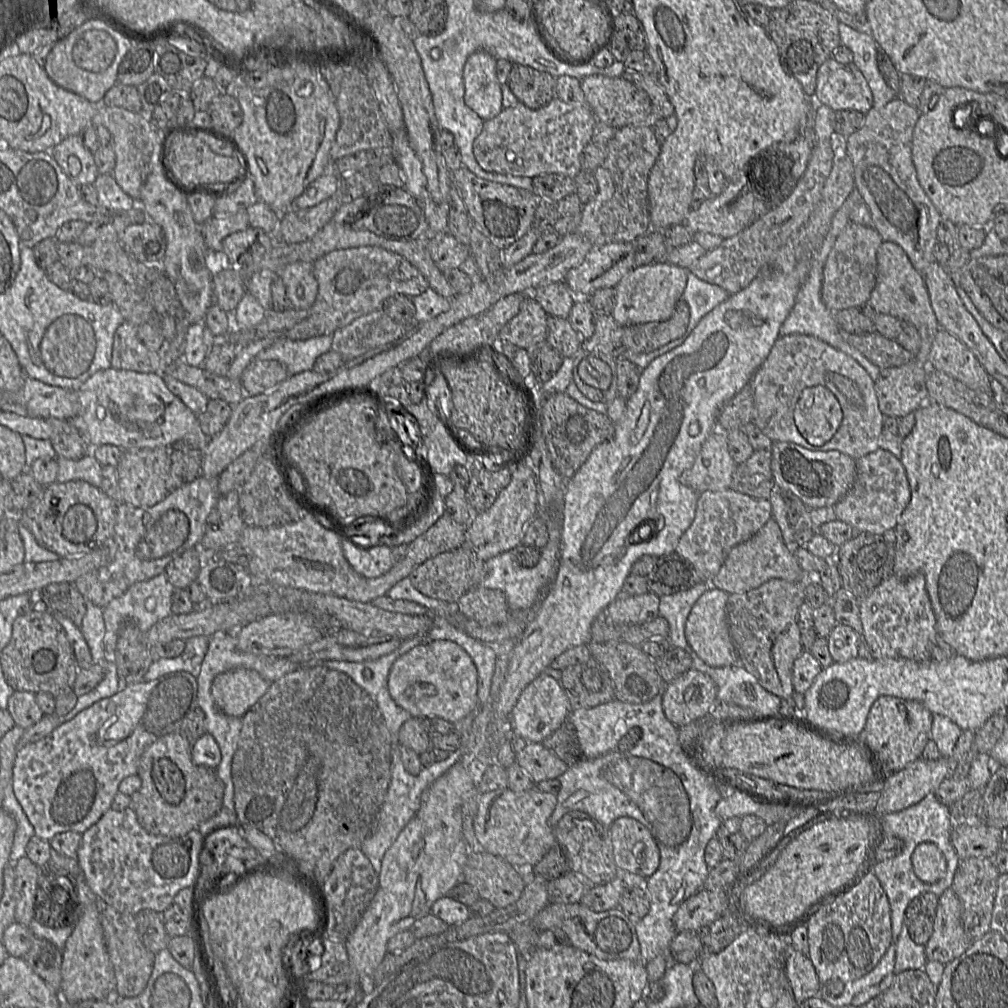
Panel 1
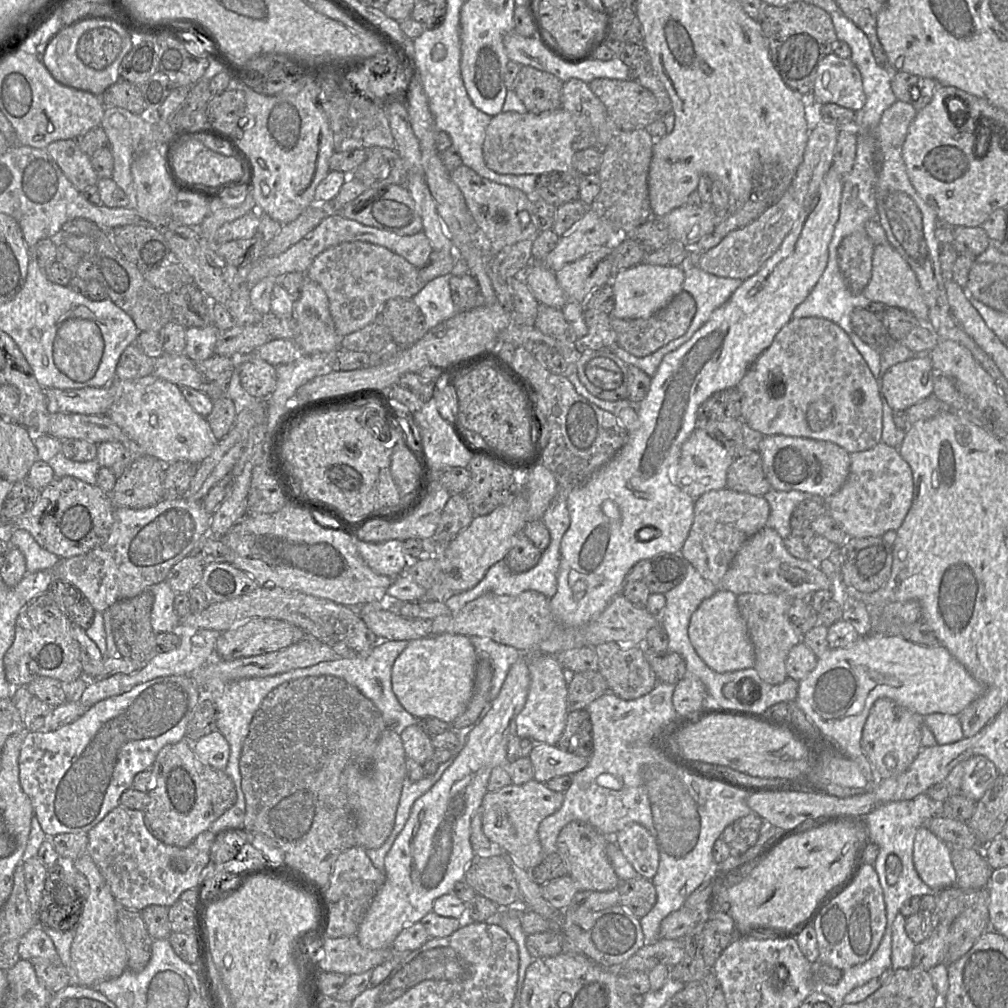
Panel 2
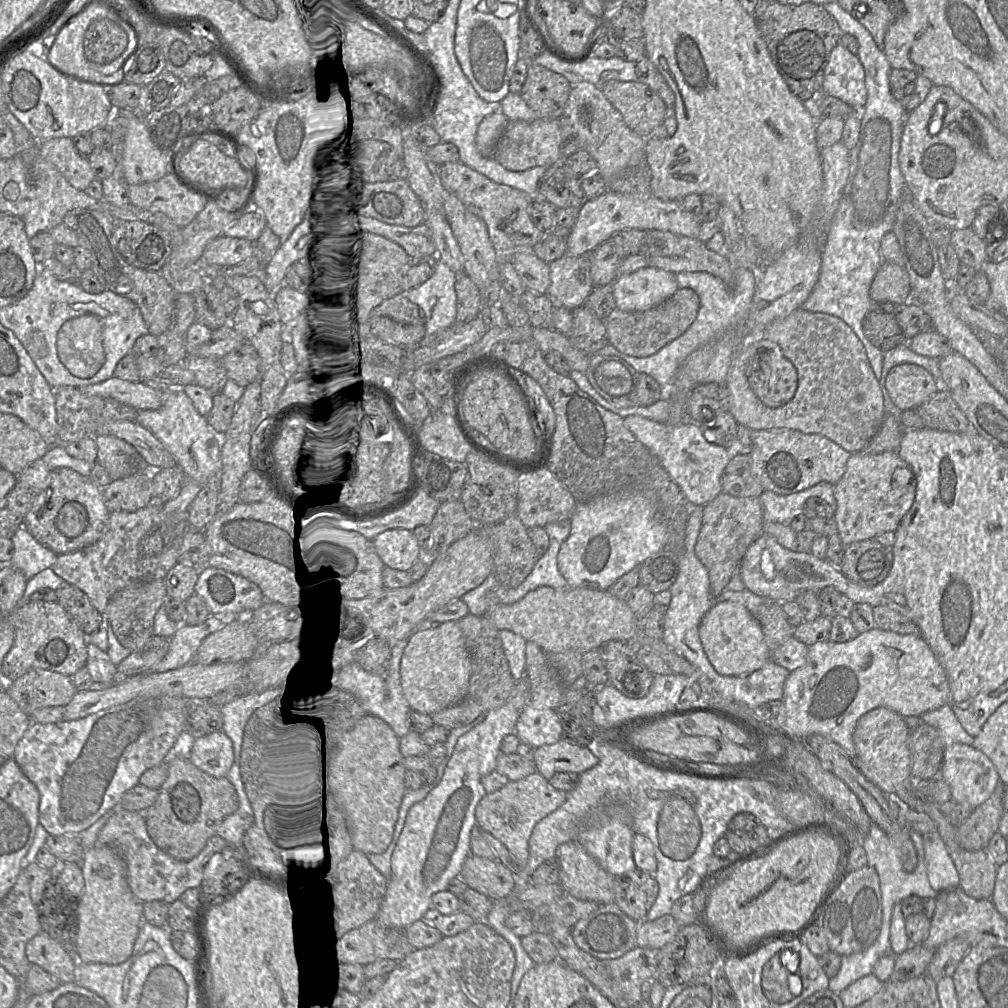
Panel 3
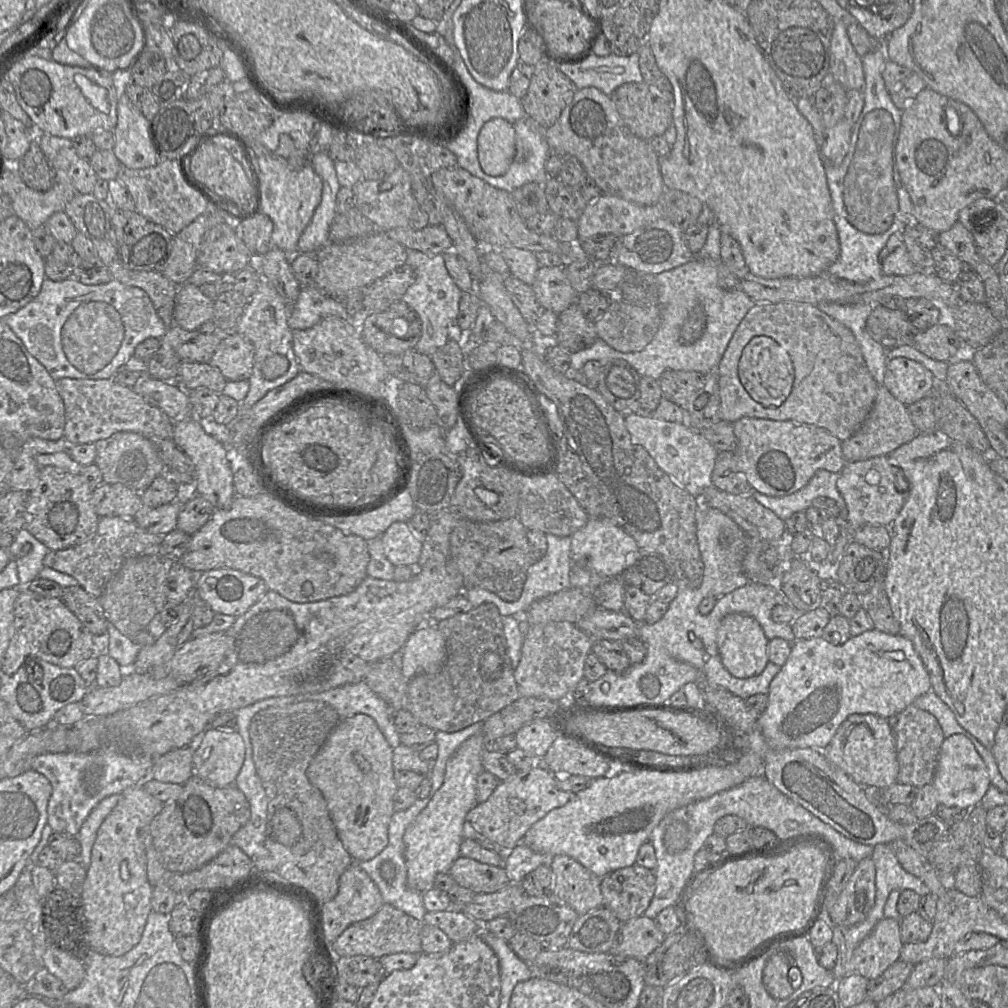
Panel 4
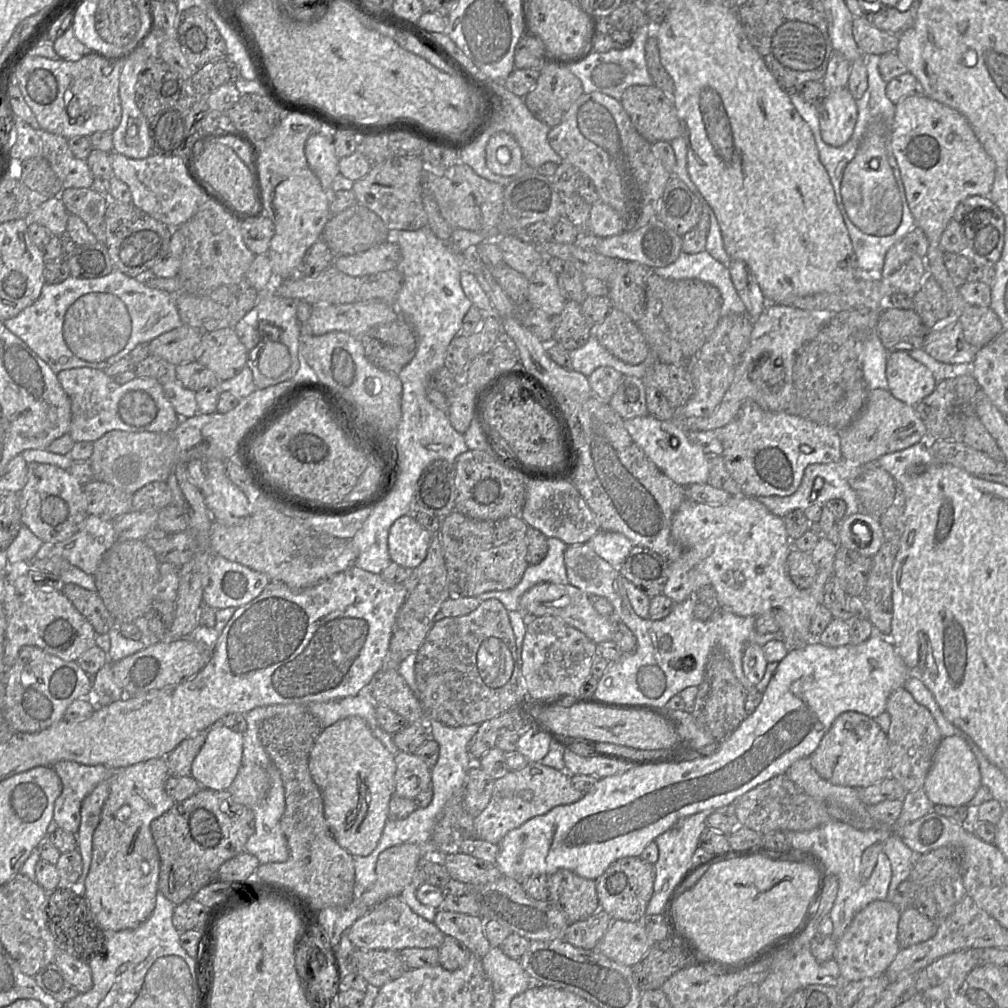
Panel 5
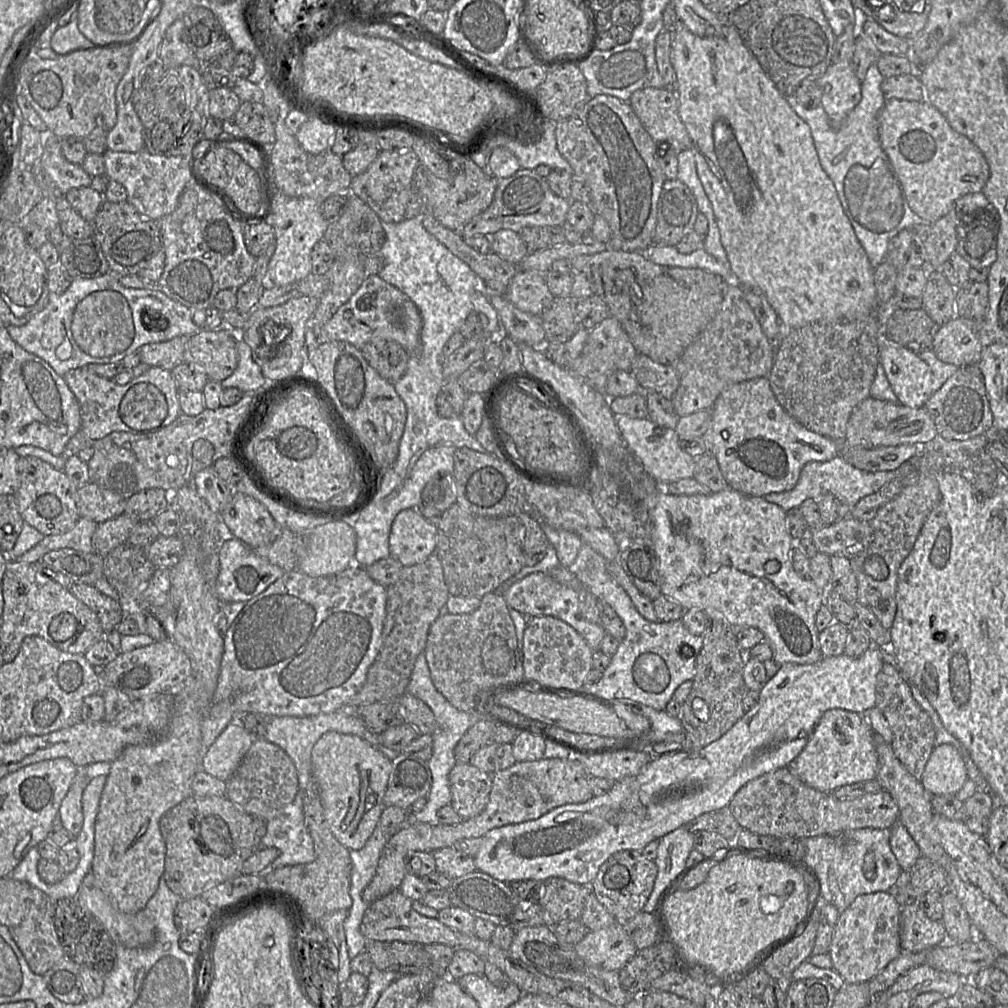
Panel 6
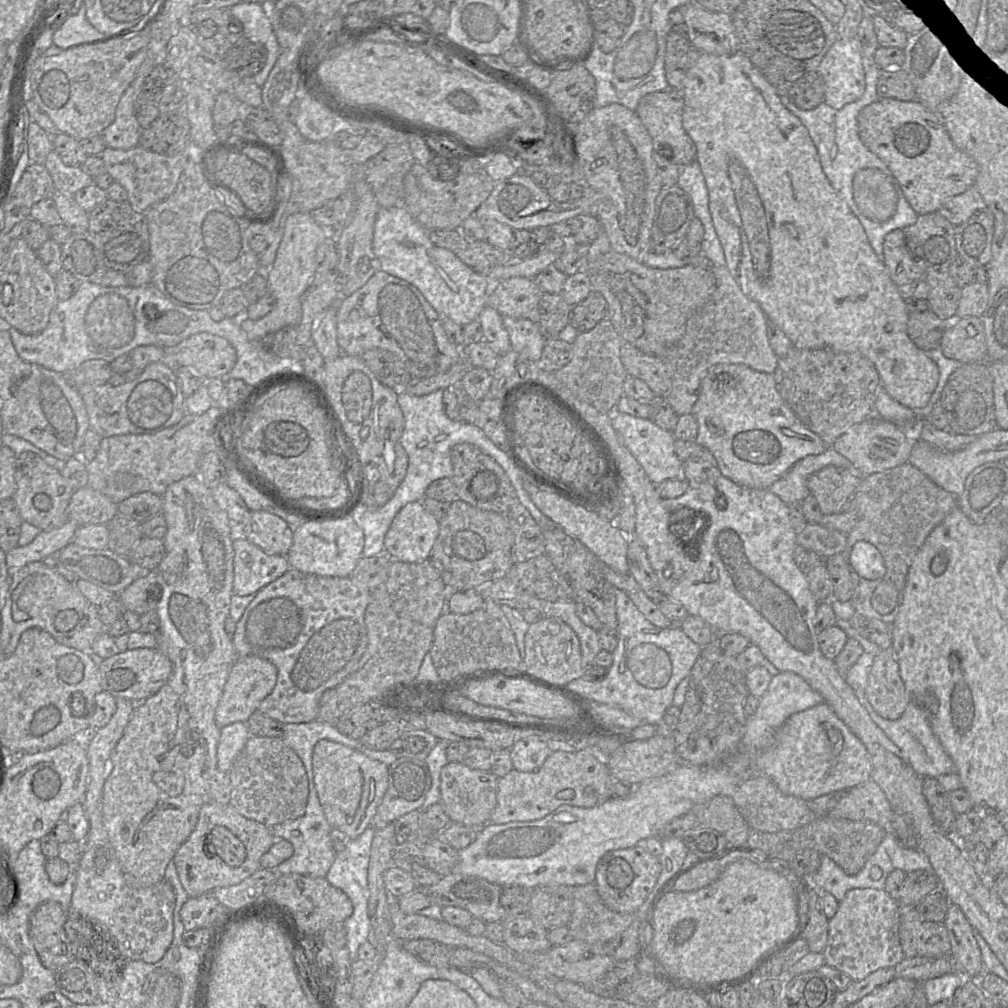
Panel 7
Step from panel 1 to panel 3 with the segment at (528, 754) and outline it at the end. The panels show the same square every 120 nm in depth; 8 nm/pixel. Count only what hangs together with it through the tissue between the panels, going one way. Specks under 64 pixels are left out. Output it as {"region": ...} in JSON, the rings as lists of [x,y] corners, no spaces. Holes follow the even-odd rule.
{"region":[[[564,737],[558,742],[534,750],[536,771],[549,780],[558,773],[581,774],[599,762],[593,746],[576,744]]]}

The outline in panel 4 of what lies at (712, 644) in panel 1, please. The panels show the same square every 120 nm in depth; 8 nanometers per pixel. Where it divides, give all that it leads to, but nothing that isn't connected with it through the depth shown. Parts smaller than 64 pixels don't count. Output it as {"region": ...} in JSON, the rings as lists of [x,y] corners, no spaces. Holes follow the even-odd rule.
{"region":[[[739,613],[725,616],[718,628],[716,642],[723,666],[736,678],[745,679],[759,675],[769,662],[769,640],[759,623],[751,616]]]}

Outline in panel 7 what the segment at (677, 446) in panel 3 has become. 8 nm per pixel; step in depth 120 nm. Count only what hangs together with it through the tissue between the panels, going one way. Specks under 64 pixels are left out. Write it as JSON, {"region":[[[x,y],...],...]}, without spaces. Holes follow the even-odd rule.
{"region":[[[614,412],[611,421],[623,444],[644,469],[652,483],[658,485],[666,480],[682,477],[683,462],[675,454],[675,437],[672,432],[660,428],[650,419],[637,418],[620,412]]]}

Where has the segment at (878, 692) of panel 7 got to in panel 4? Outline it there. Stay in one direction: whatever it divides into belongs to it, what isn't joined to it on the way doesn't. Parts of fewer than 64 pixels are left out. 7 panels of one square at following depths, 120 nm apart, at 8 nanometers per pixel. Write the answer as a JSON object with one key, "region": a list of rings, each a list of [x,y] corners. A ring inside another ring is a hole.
{"region":[[[913,703],[908,705],[897,715],[897,724],[893,728],[895,739],[896,755],[898,762],[897,782],[922,787],[931,783],[936,770],[940,747],[945,739],[937,719],[929,712],[917,708]]]}

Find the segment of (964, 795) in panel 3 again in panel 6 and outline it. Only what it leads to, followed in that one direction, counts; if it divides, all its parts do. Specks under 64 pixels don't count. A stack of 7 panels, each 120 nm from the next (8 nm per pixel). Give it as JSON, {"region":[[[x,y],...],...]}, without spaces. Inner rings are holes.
{"region":[[[951,744],[935,746],[924,769],[921,783],[930,795],[955,795],[968,779],[964,761]]]}

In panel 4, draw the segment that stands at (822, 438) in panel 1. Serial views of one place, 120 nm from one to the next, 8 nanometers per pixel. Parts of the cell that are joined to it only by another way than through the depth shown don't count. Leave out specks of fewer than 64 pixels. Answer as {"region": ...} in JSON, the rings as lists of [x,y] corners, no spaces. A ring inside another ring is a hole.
{"region":[[[757,303],[749,310],[734,333],[723,358],[717,366],[717,375],[721,421],[734,423],[741,418],[750,417],[802,422],[827,430],[841,442],[851,437],[861,427],[873,407],[879,387],[870,374],[861,348],[853,333],[845,325],[819,310],[817,306],[807,303]]]}

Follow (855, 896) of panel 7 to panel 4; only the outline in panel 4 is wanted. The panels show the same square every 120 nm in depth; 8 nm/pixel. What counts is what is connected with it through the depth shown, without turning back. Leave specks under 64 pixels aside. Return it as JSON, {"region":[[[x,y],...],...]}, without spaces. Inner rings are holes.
{"region":[[[884,917],[855,948],[853,971],[868,980],[879,977],[899,960],[902,945],[900,921]]]}

